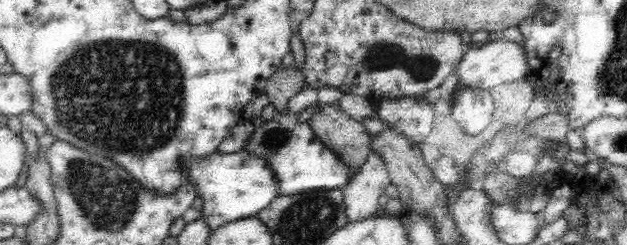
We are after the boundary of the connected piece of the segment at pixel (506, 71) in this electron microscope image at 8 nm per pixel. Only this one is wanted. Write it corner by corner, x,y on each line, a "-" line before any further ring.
502,37
497,41
491,43
487,42
487,44
481,47
476,45
467,46
463,59
457,65
456,71
454,71
455,84
448,94
448,99
445,101
447,106
450,107
450,109
453,106
454,90
458,90
459,86
488,90
508,81
524,79
529,69
522,47
520,46
520,44
510,43
510,41

